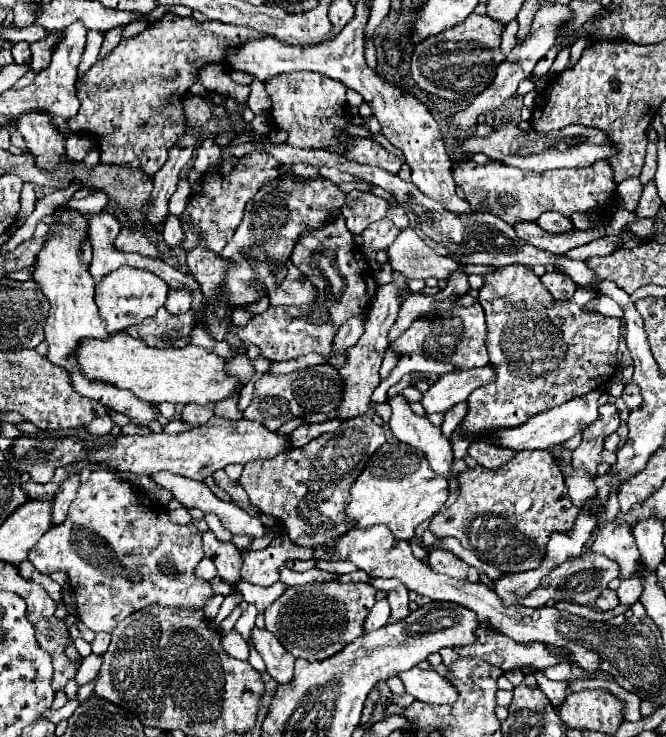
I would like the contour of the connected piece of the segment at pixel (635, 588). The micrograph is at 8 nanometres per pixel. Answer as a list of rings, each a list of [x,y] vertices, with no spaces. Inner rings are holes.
[[[638,577],[632,579],[624,579],[618,587],[617,595],[620,597],[620,603],[624,605],[634,605],[642,593],[642,581]]]

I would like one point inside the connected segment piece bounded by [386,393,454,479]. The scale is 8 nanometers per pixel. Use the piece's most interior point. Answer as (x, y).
(408, 427)

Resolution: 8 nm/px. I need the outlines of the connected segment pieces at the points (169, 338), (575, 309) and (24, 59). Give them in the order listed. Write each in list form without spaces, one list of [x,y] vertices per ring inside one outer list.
[[[160,307],[158,313],[150,319],[144,319],[138,325],[122,329],[122,333],[128,333],[130,337],[142,339],[150,347],[186,347],[190,345],[190,331],[196,325],[194,309],[190,309],[184,315],[172,315],[166,307]]]
[[[508,265],[484,275],[484,287],[480,289],[478,301],[486,313],[486,347],[490,365],[496,371],[496,379],[488,387],[472,391],[468,397],[468,415],[464,417],[462,425],[472,439],[500,427],[524,425],[536,413],[562,405],[566,399],[594,391],[600,385],[606,385],[616,373],[620,319],[604,317],[596,311],[584,311],[572,301],[554,301],[546,287],[540,283],[540,277],[534,275],[532,267]]]
[[[16,43],[16,47],[12,49],[12,57],[16,63],[30,63],[30,57],[32,57],[30,45],[28,43]]]

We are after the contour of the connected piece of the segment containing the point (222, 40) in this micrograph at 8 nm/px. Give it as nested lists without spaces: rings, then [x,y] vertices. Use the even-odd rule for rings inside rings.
[[[164,15],[160,23],[154,23],[152,27],[144,29],[138,37],[120,41],[120,45],[104,59],[98,61],[78,83],[78,99],[80,99],[80,111],[76,117],[68,119],[68,127],[74,133],[86,131],[98,139],[100,149],[100,163],[104,165],[120,165],[128,169],[140,169],[146,175],[154,175],[160,171],[160,167],[168,159],[170,147],[184,135],[186,129],[186,117],[182,99],[190,91],[190,87],[198,81],[198,73],[208,63],[226,63],[226,53],[234,47],[240,47],[248,41],[264,39],[266,35],[260,35],[258,31],[252,31],[248,27],[236,27],[236,25],[224,25],[220,21],[206,21],[198,23],[196,19],[188,17],[176,17],[176,15]]]

